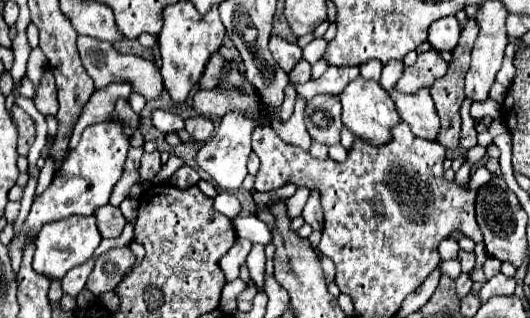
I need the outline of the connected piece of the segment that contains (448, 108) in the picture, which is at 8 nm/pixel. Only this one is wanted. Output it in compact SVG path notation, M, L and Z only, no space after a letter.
M469 19L467 27L463 29L461 37L459 37L459 43L457 47L453 49L453 63L449 65L449 71L443 79L437 79L435 85L431 87L431 97L435 101L435 109L437 109L437 115L441 119L441 131L437 135L437 143L441 143L445 149L457 149L459 147L459 129L461 129L461 117L459 117L459 107L465 99L465 93L463 93L463 79L465 79L465 73L469 69L469 61L471 61L471 49L473 49L473 41L477 39L477 33L479 33L479 27L475 23L475 19Z

